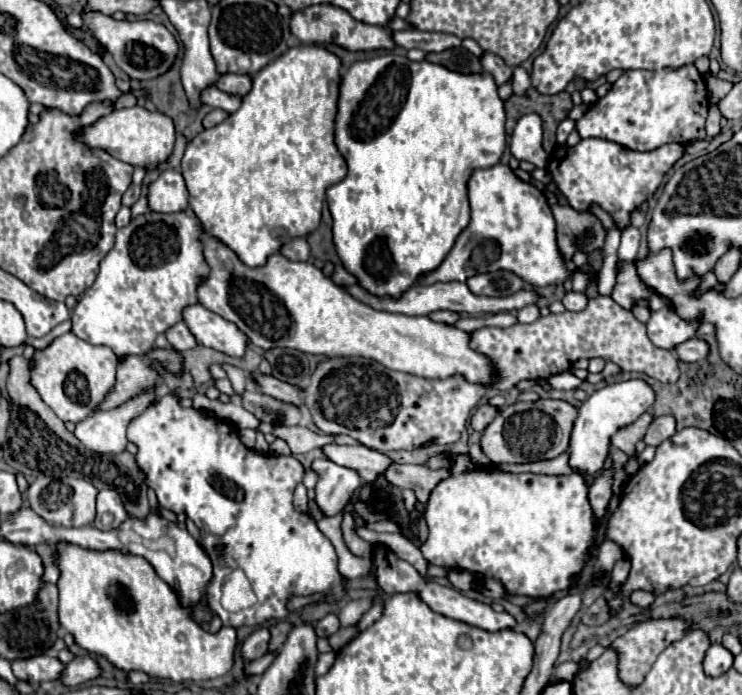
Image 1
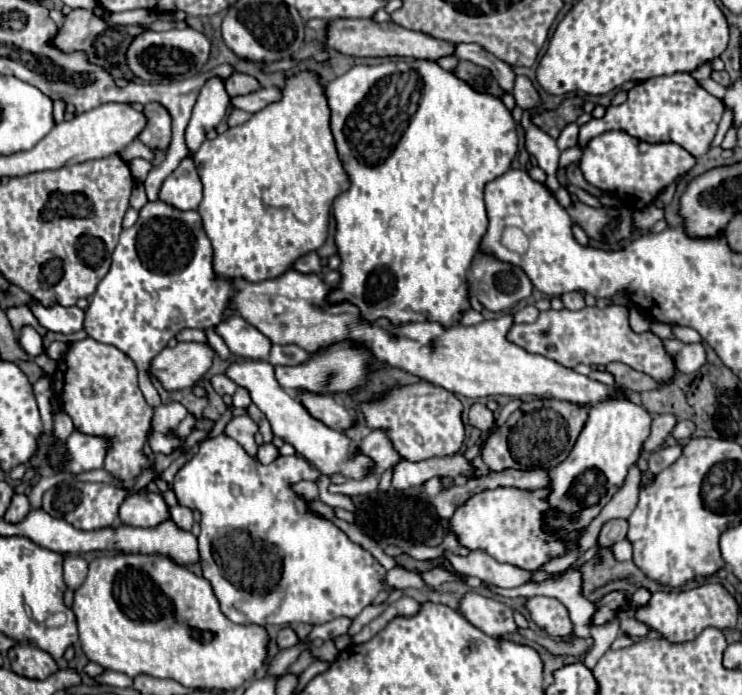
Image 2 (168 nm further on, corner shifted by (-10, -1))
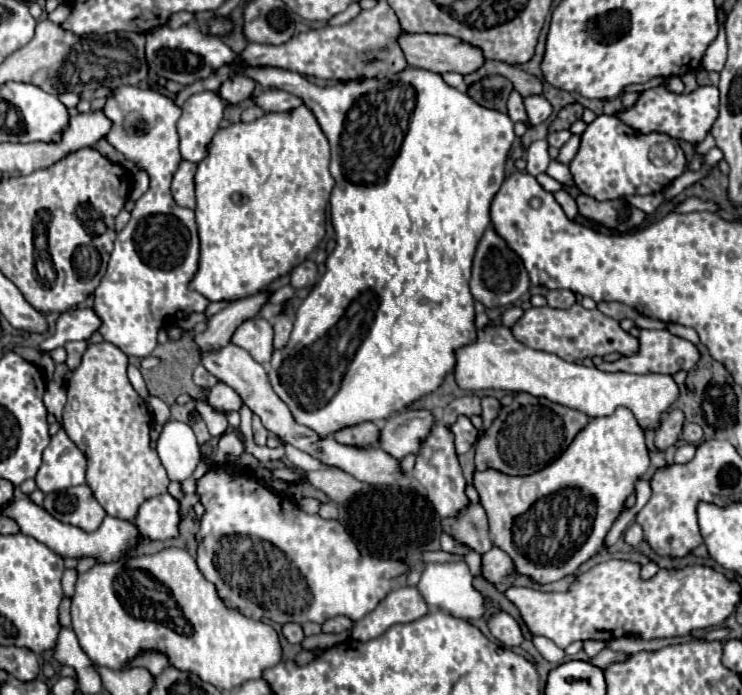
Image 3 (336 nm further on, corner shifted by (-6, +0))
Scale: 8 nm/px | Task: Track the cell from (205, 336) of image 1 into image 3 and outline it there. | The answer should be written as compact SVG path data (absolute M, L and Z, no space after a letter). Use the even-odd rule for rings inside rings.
M255 317L235 331L231 343L249 351L255 361L267 363L273 355L273 327L267 319Z

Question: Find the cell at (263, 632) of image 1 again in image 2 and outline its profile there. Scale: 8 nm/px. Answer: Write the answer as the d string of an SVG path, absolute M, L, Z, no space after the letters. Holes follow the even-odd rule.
M287 626L287 628L281 628L279 630L279 634L277 634L277 648L291 648L291 646L295 646L299 642L299 638L295 636L295 632Z

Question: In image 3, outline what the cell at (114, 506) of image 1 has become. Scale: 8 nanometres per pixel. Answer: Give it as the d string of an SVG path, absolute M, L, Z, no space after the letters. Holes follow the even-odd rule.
M169 493L157 495L145 501L135 517L135 525L141 533L149 539L171 539L179 537L179 523L181 523L181 505Z

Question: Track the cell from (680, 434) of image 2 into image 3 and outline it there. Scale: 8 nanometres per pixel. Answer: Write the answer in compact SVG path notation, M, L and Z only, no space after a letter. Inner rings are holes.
M685 423L681 437L687 443L693 443L695 445L695 443L699 443L703 439L703 429L699 429L699 425L695 425L695 423Z

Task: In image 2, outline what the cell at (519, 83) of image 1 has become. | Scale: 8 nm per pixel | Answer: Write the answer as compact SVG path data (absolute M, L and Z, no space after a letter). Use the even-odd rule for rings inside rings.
M524 110L520 125L525 130L525 148L531 156L535 156L539 168L547 174L545 186L556 192L561 188L557 176L557 168L559 168L559 148L555 144L555 140L549 134L543 134L543 130L539 130L530 119L531 111Z

